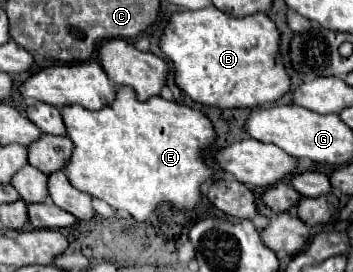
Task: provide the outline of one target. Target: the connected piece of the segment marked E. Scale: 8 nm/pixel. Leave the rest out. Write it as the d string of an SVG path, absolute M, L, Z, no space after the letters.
M118 86L116 88L116 98L114 98L112 104L108 104L108 106L96 110L96 112L94 110L86 110L86 108L82 108L78 104L74 104L74 106L62 106L62 120L64 120L64 126L66 126L66 134L68 134L68 138L74 144L72 154L70 154L70 158L68 158L66 166L64 166L64 172L68 172L70 184L74 188L78 188L80 192L90 194L92 198L100 198L100 200L108 202L116 210L126 210L138 222L144 222L146 218L150 218L160 202L170 202L176 210L192 210L192 208L196 208L200 204L202 188L212 178L212 168L208 168L206 162L204 162L204 148L214 142L216 134L214 134L212 122L198 108L192 108L192 106L186 106L186 104L178 104L174 100L164 100L162 96L152 96L146 102L138 102L136 94L134 94L134 90L130 90L130 86Z

